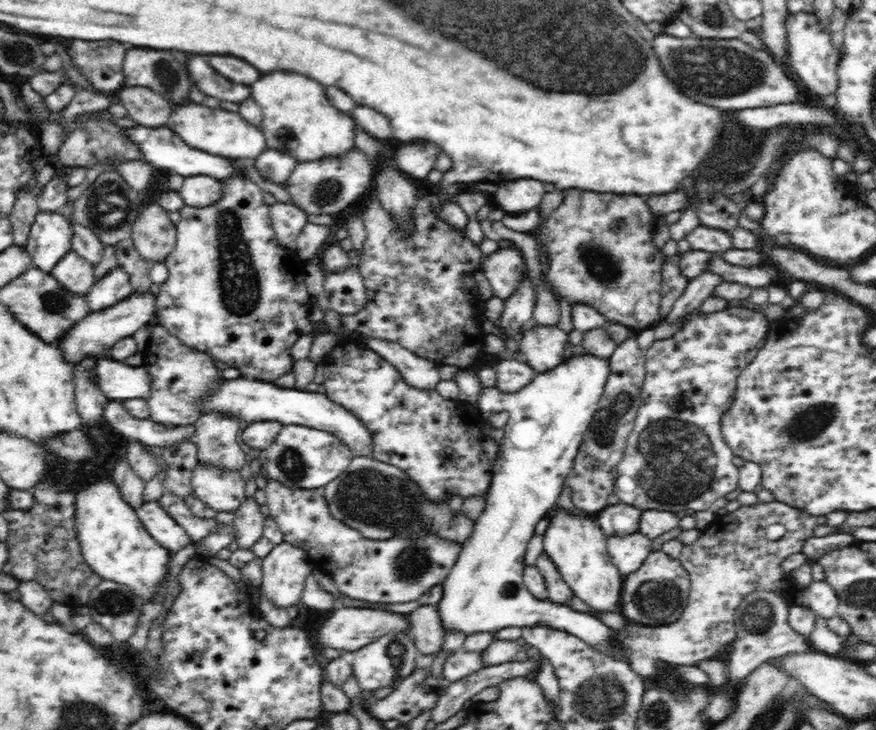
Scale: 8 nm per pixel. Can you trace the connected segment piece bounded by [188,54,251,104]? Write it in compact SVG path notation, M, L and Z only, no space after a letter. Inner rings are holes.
M192 54L188 60L188 70L196 86L208 96L214 96L224 102L236 102L236 104L242 104L246 98L250 98L251 88L234 84L224 76L220 76L214 68L208 66L208 56Z

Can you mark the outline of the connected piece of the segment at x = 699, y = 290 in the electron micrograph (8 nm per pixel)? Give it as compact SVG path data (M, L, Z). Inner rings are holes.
M710 270L699 274L696 278L688 282L686 290L684 290L680 299L676 301L676 304L673 304L668 314L666 314L666 318L662 319L659 324L670 324L674 320L691 313L702 302L712 297L714 290L722 282L724 282L724 279L720 275L712 273Z

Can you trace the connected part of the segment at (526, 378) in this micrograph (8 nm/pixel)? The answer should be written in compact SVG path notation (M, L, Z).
M504 359L494 363L496 369L495 388L502 394L517 393L533 381L537 372L524 360Z

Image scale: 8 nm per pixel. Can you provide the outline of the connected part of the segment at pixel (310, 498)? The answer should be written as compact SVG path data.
M268 480L266 505L286 542L313 553L320 571L335 582L342 594L370 603L414 602L432 586L441 584L457 562L462 545L436 534L418 538L394 537L387 540L365 538L355 529L332 517L322 490L290 489Z

